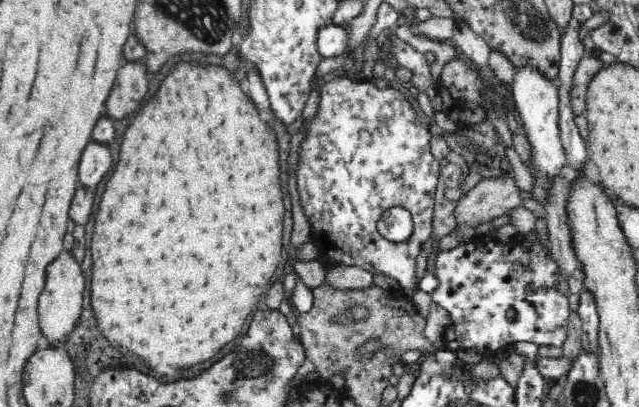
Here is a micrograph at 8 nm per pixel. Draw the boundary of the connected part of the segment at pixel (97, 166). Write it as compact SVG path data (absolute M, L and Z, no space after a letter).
M90 143L84 153L82 153L82 161L80 161L80 183L86 185L88 189L96 191L98 183L106 177L106 173L112 167L112 159L110 159L110 149L98 143Z

